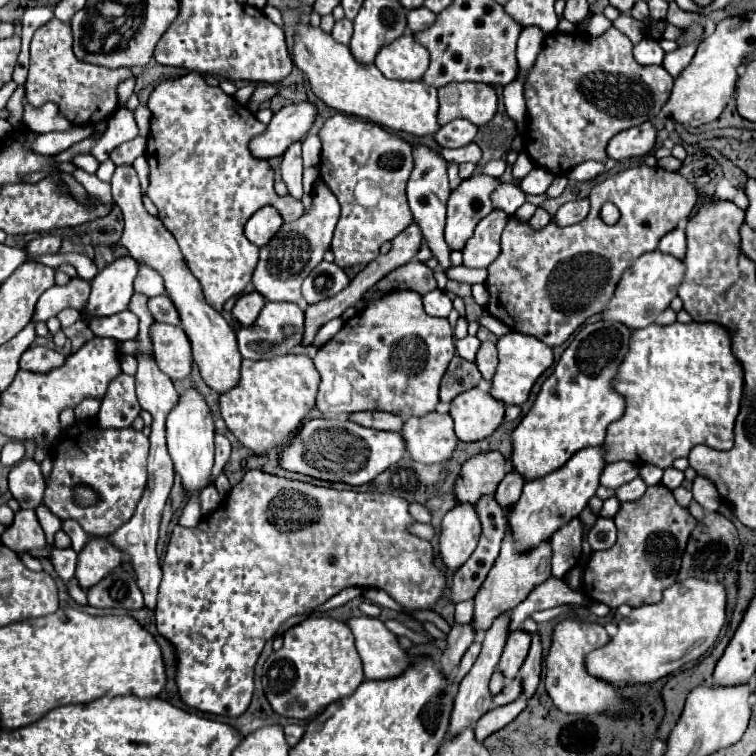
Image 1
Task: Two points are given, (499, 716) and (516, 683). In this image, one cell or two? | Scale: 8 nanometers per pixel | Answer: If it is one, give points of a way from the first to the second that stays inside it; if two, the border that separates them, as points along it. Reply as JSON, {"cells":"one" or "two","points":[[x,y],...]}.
{"cells":"two","points":[[495,706],[501,707],[502,705],[507,705],[508,703],[515,701],[518,697],[520,697],[520,695],[523,694]]}

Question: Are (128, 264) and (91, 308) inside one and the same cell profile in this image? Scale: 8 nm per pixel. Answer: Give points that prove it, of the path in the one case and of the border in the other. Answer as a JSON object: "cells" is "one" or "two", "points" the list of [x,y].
{"cells":"one","points":[[128,274],[103,285]]}

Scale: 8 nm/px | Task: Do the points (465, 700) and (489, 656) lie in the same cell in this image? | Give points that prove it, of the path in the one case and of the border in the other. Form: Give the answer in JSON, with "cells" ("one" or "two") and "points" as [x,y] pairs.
{"cells":"one","points":[[468,702]]}

